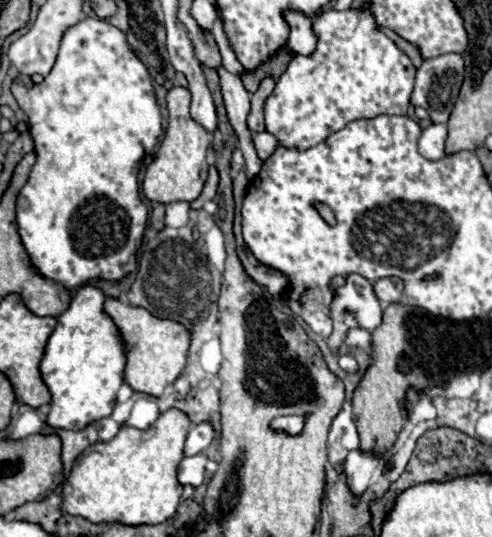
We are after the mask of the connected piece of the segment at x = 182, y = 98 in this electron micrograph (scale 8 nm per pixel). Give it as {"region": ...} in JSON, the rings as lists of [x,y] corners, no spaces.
{"region":[[[180,86],[170,88],[166,102],[168,102],[168,128],[154,160],[146,168],[142,190],[148,200],[162,202],[162,204],[176,202],[176,200],[192,202],[200,196],[208,176],[206,150],[208,150],[210,134],[202,126],[196,126],[196,122],[192,122],[188,114],[188,108],[190,108],[188,88],[180,88]]]}

